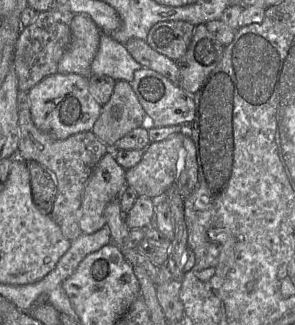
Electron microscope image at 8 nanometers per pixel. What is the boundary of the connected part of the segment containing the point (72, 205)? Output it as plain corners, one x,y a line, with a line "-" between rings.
18,91
17,110
19,133
17,155
25,162
36,161
53,173
56,179
56,199
50,216
60,227
64,237
73,241
82,234
78,223
78,209
84,187
99,160
111,149
91,130
58,139
37,128
31,117
28,92

